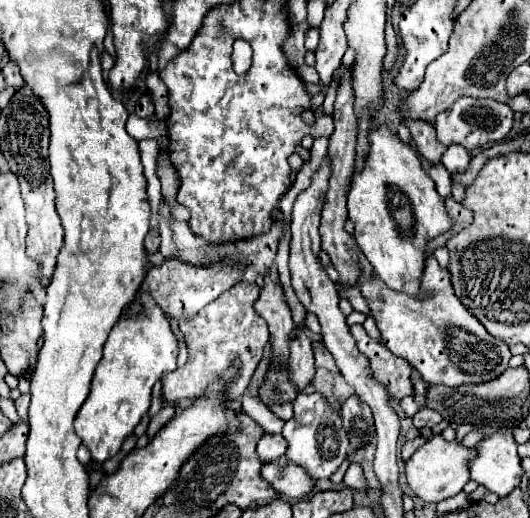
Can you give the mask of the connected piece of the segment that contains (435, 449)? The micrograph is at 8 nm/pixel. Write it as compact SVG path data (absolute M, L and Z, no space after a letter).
M432 436L422 448L412 454L410 460L406 460L406 480L410 490L424 502L442 502L456 496L470 480L466 462L472 454L476 452L472 448L464 448L458 440L446 442L442 436Z

